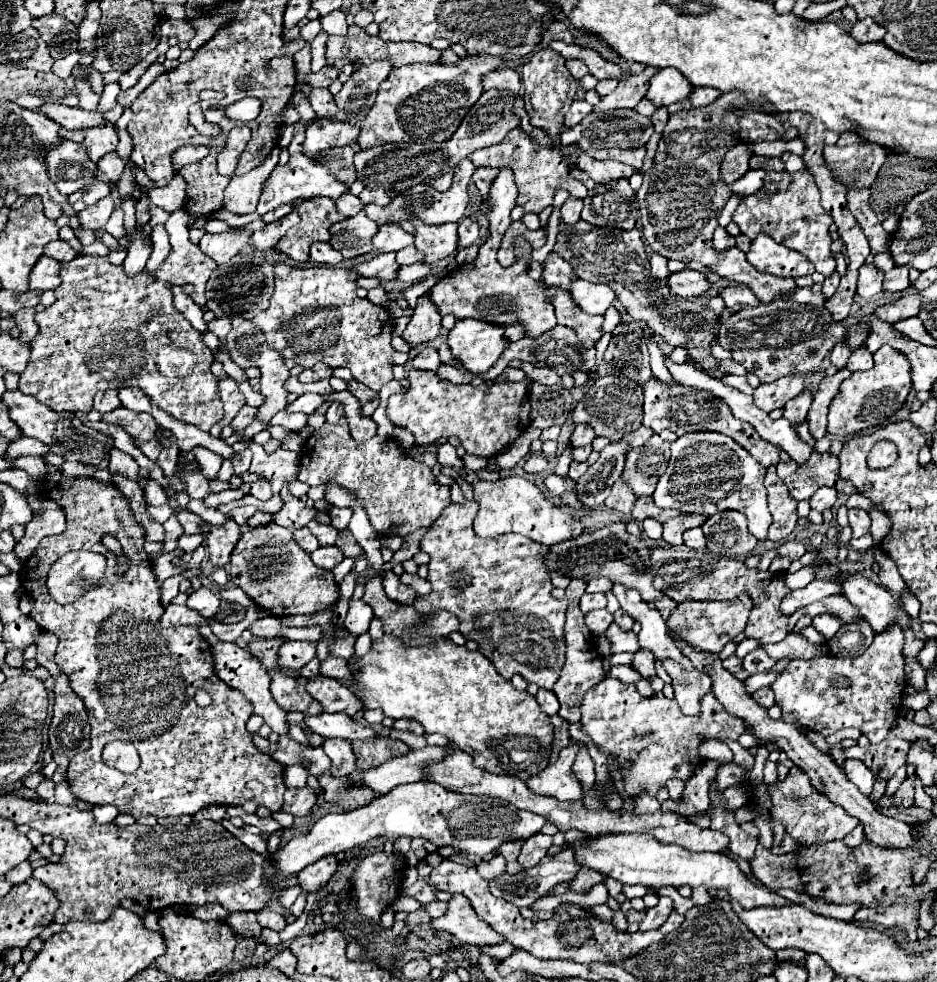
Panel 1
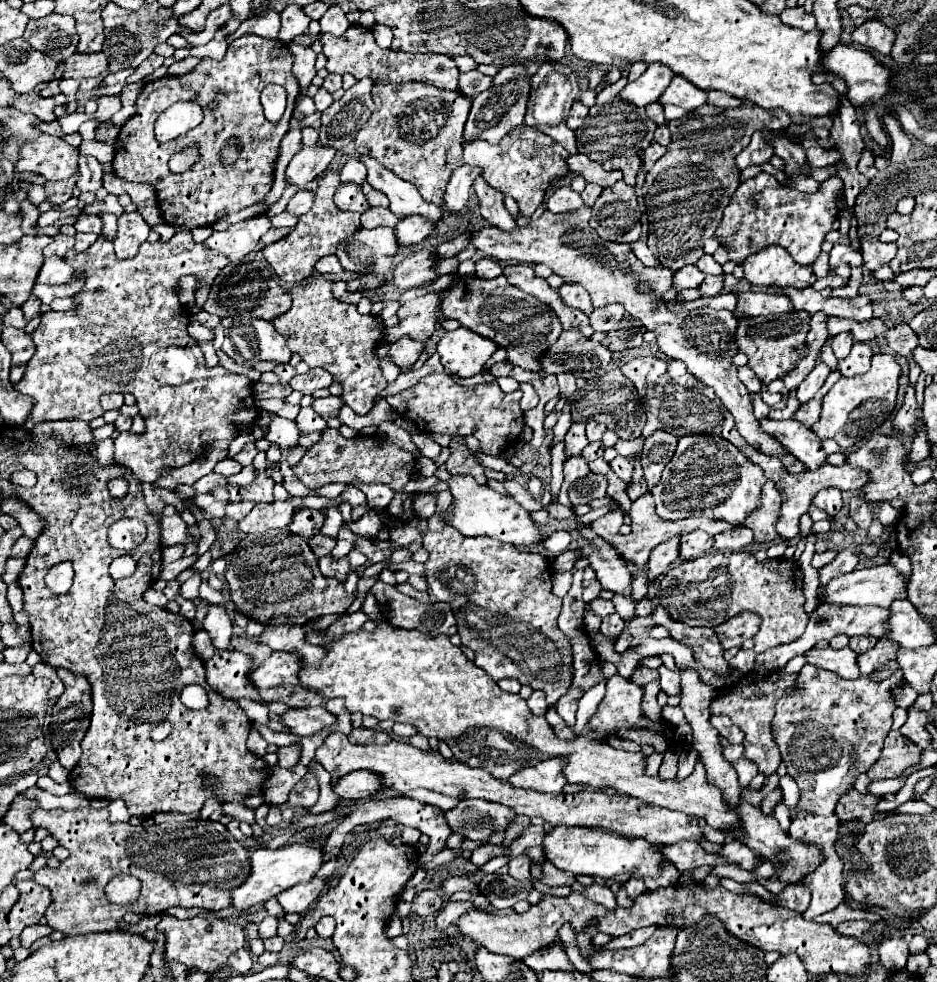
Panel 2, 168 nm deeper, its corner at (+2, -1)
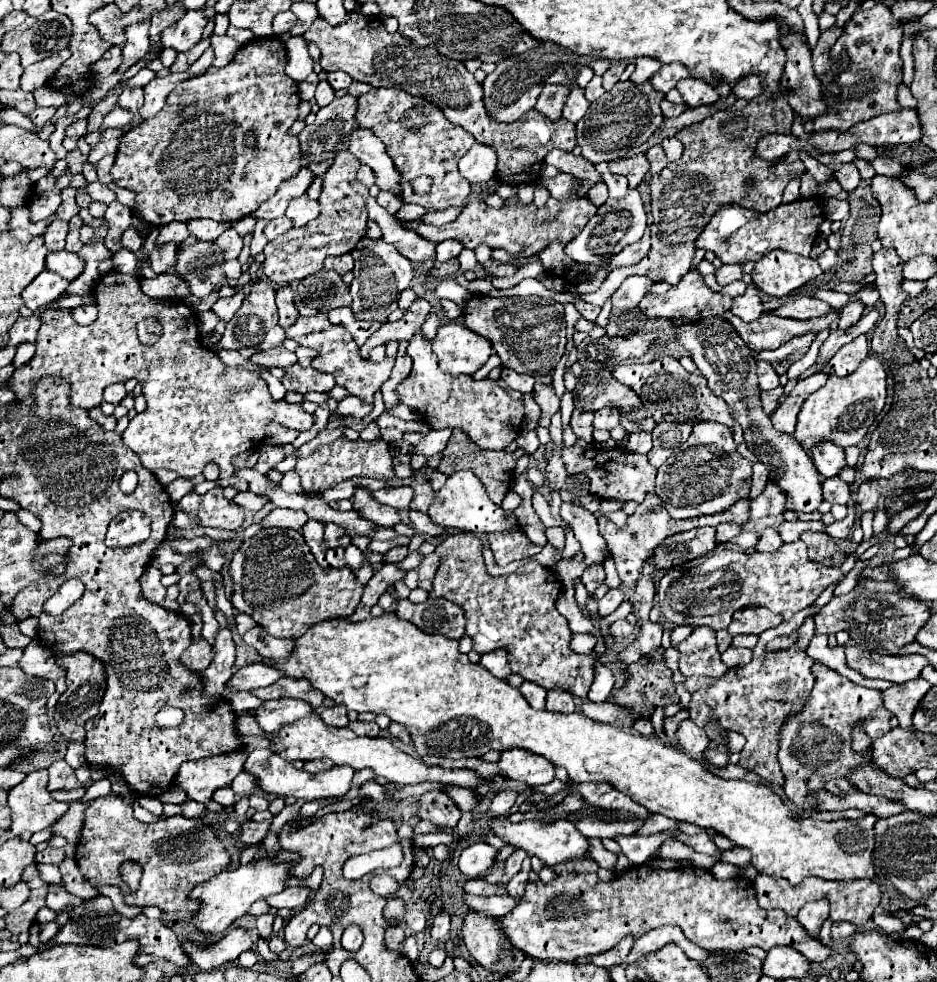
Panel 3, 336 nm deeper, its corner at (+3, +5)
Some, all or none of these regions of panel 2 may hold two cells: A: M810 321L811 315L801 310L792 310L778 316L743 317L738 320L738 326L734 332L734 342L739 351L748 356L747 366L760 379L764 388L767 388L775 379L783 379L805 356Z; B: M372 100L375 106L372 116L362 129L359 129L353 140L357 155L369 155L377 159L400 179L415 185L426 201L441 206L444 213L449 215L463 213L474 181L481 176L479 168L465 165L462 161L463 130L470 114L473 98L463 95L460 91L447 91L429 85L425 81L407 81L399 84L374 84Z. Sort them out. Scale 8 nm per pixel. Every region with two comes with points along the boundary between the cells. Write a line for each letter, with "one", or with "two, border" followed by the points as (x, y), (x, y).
A: one
B: two, border (463, 164), (450, 175), (443, 192), (441, 205)

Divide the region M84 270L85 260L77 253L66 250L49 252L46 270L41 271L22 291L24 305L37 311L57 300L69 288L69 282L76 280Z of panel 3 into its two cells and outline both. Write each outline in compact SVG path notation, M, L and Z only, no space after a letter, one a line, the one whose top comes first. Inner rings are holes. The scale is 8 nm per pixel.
M66 250L49 252L46 257L46 270L58 273L66 282L71 282L83 274L85 260L77 253Z
M43 270L22 291L24 305L31 311L37 311L59 298L69 288L69 282L49 270Z

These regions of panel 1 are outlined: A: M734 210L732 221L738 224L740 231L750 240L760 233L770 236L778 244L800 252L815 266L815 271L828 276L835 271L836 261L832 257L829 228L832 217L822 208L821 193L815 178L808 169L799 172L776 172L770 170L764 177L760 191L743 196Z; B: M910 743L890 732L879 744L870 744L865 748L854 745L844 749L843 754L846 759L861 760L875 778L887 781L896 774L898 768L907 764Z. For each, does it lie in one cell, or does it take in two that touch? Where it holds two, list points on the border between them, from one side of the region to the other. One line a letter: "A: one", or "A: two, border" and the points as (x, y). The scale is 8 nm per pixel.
A: one
B: one

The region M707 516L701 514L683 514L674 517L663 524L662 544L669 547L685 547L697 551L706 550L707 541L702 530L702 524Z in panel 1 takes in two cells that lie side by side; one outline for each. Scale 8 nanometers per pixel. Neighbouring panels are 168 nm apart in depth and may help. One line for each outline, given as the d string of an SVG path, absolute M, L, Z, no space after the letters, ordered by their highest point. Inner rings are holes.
M683 514L681 517L674 517L663 524L662 544L669 547L681 547L683 545L684 531L689 528L702 527L707 516L701 514Z
M702 527L689 528L688 530L685 530L682 546L692 551L706 550L707 541Z

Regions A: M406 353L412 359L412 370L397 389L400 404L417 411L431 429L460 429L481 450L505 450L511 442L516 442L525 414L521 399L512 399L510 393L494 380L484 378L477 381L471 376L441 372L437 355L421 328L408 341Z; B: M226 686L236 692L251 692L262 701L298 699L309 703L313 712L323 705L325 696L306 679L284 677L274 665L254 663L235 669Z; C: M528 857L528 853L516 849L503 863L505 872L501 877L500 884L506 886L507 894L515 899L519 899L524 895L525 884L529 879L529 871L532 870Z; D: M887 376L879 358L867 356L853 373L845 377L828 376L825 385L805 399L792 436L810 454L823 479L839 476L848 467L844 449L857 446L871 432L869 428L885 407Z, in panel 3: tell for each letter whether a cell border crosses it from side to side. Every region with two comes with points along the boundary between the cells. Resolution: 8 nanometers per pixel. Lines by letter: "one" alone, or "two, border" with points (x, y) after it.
A: one
B: two, border (283, 676), (280, 676), (266, 686), (252, 688), (249, 691)
C: two, border (527, 858), (522, 862), (521, 867), (508, 881), (506, 886)
D: two, border (843, 449), (833, 442), (822, 440), (807, 451)

